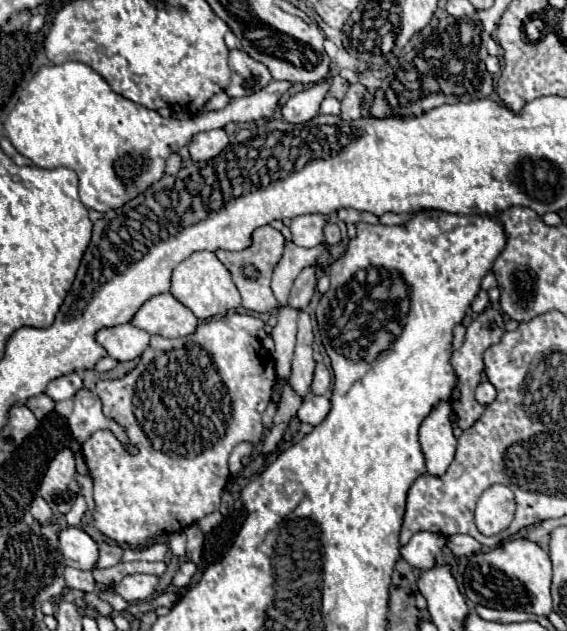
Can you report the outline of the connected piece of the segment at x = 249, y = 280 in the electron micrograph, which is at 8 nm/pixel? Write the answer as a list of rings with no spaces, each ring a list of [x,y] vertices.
[[[261,226],[253,232],[253,242],[249,248],[241,250],[241,252],[229,252],[229,250],[215,250],[215,256],[225,264],[225,268],[231,272],[233,282],[237,286],[237,290],[241,292],[241,304],[247,310],[253,312],[273,312],[277,310],[279,302],[271,292],[271,272],[275,268],[275,264],[279,262],[281,254],[283,254],[283,234],[279,230],[275,230],[273,226]]]

